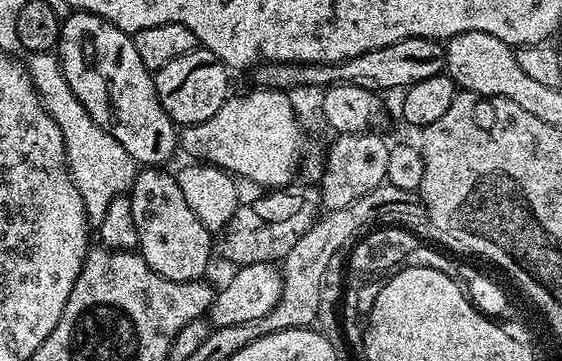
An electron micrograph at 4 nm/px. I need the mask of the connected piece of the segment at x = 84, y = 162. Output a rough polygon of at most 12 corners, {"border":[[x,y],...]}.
{"border":[[54,53],[30,80],[60,125],[86,218],[134,185],[134,158],[92,121]]}

